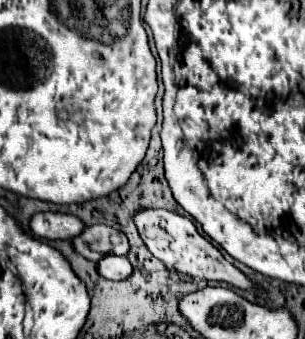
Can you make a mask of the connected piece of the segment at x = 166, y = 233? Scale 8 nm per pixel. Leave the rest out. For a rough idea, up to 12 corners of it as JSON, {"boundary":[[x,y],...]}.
{"boundary":[[169,210],[135,214],[165,266],[253,292],[265,288],[223,258],[195,224]]}

